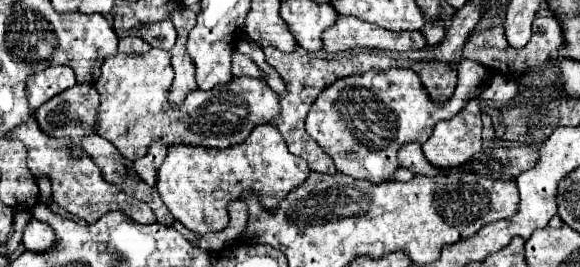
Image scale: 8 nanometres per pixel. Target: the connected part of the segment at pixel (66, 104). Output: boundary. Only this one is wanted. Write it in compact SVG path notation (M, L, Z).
M83 83L83 85L75 85L69 91L63 91L57 97L51 97L47 103L43 103L37 111L35 111L35 119L41 127L41 131L47 137L53 139L61 139L67 141L69 153L73 159L79 159L81 155L85 155L81 141L89 135L97 135L97 107L99 107L99 93L95 89L95 85Z

